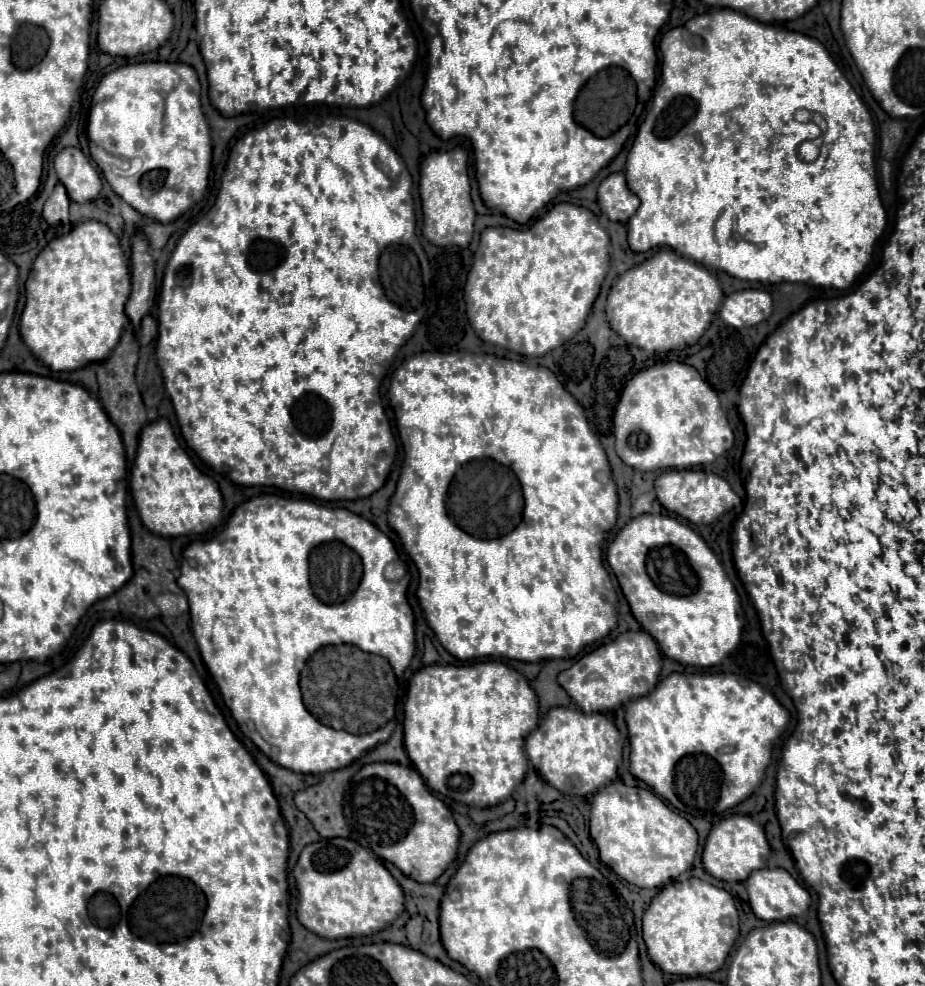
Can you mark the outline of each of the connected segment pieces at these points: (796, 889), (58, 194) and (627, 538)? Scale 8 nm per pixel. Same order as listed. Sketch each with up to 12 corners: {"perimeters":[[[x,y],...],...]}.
{"perimeters":[[[784,868],[746,880],[756,918],[800,916],[810,894]],[[58,182],[44,204],[48,224],[68,222],[66,188]],[[636,516],[606,560],[668,658],[739,645],[740,598],[710,546]]]}

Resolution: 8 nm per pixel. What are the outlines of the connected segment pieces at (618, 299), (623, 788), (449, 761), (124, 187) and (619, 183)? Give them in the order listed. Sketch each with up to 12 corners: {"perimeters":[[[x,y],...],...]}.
{"perimeters":[[[670,248],[630,268],[606,316],[628,344],[698,342],[722,296]],[[614,780],[590,836],[626,882],[692,868],[698,834],[654,792]],[[494,660],[410,678],[406,752],[486,808],[528,768],[538,698]],[[136,62],[98,84],[90,156],[172,222],[211,180],[196,70]],[[624,174],[598,186],[598,204],[610,220],[624,224],[640,200]]]}

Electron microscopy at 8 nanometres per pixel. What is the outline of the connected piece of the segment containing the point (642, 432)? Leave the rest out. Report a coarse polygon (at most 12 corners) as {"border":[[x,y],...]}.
{"border":[[674,360],[616,406],[624,464],[710,464],[734,444],[714,388]]}

